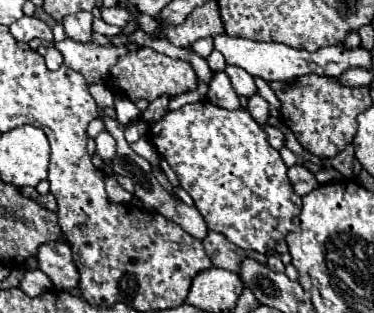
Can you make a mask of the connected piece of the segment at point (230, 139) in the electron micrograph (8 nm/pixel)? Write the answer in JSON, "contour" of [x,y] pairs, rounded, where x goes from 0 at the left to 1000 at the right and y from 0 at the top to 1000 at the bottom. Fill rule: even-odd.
{"contour":[[[532,319],[447,358],[430,383],[398,403],[393,441],[468,543],[484,601],[511,620],[521,665],[548,696],[559,735],[602,748],[612,773],[650,799],[682,799],[698,812],[725,812],[725,792],[735,792],[735,780],[757,767],[773,735],[783,735],[783,696],[805,677],[805,633],[773,588],[767,530],[746,486],[719,466],[703,409],[660,351],[602,351],[559,332],[553,319]]]}

